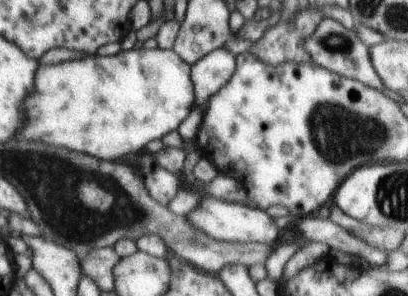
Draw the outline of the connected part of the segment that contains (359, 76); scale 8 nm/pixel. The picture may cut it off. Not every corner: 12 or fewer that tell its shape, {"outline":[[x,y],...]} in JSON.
{"outline":[[325,18],[303,40],[312,62],[383,88],[355,30]]}

